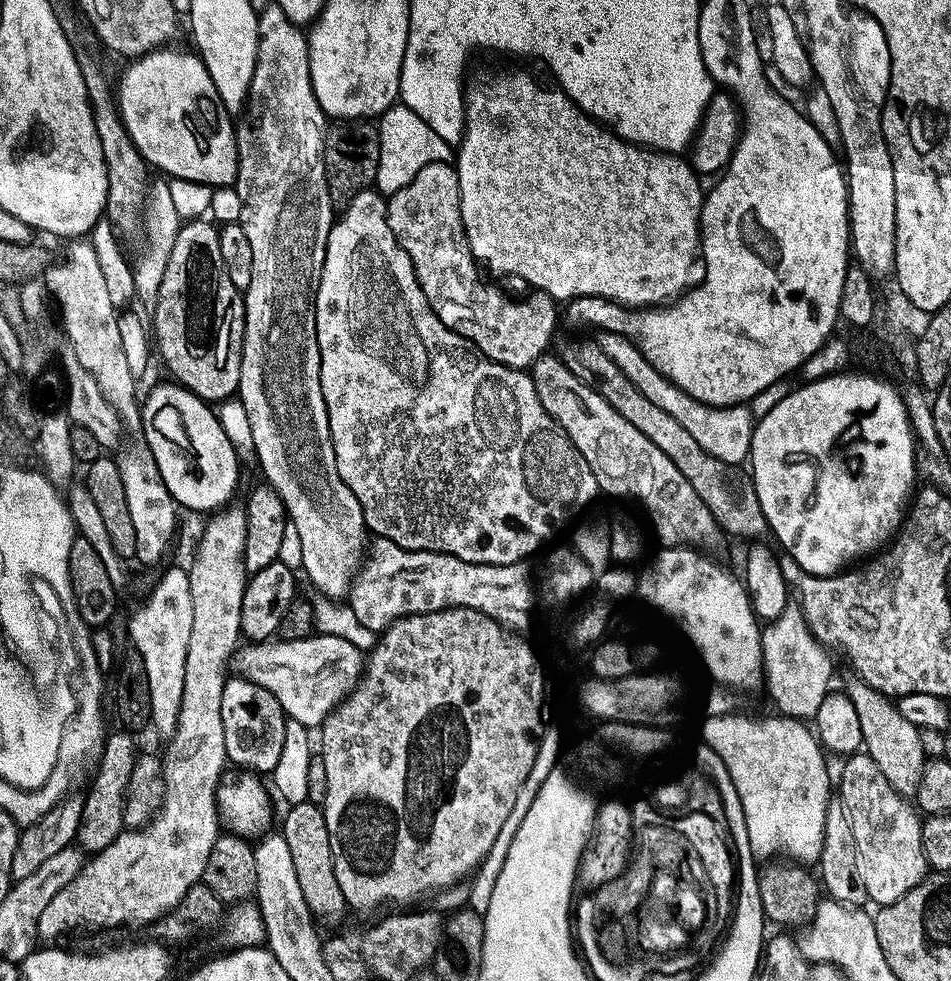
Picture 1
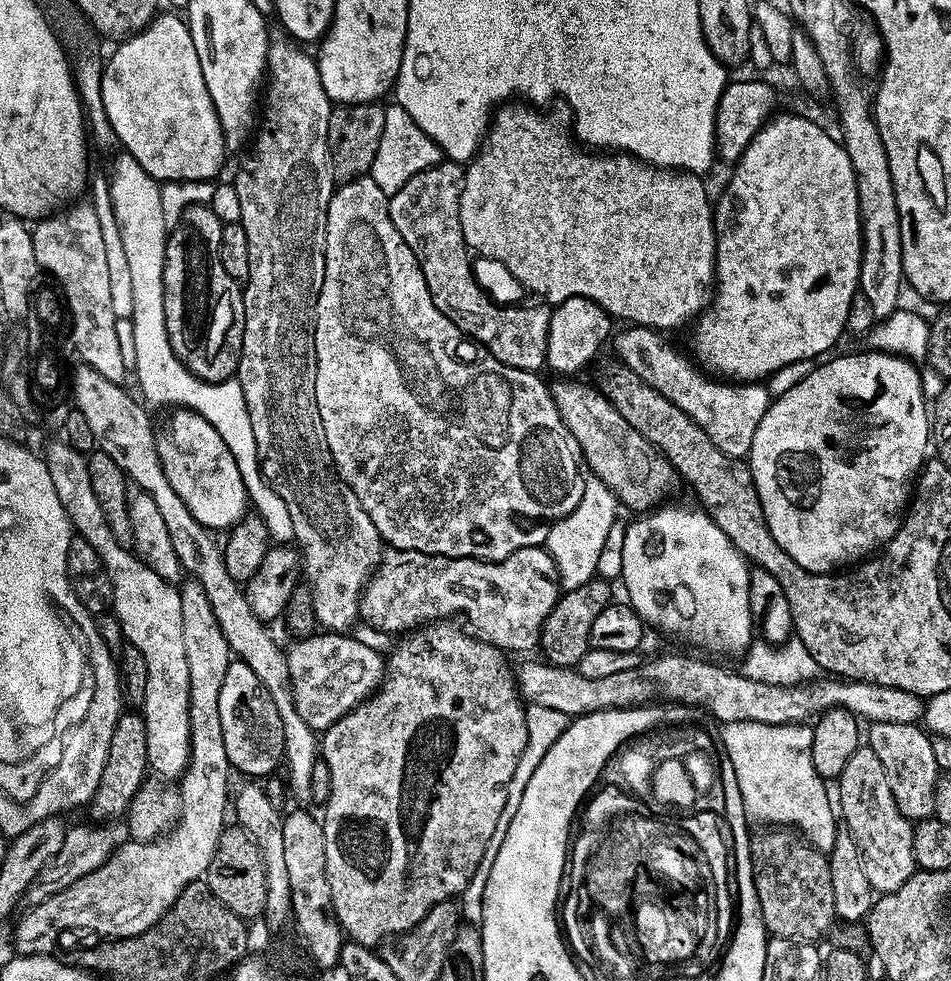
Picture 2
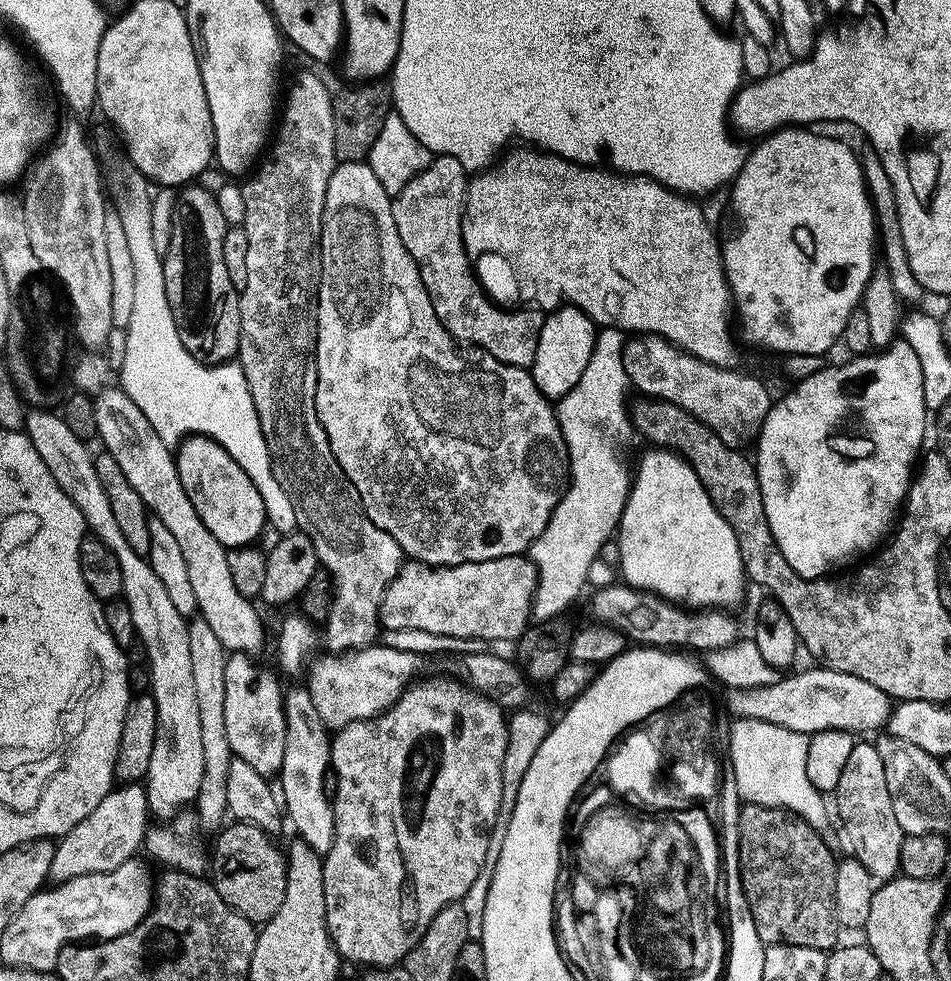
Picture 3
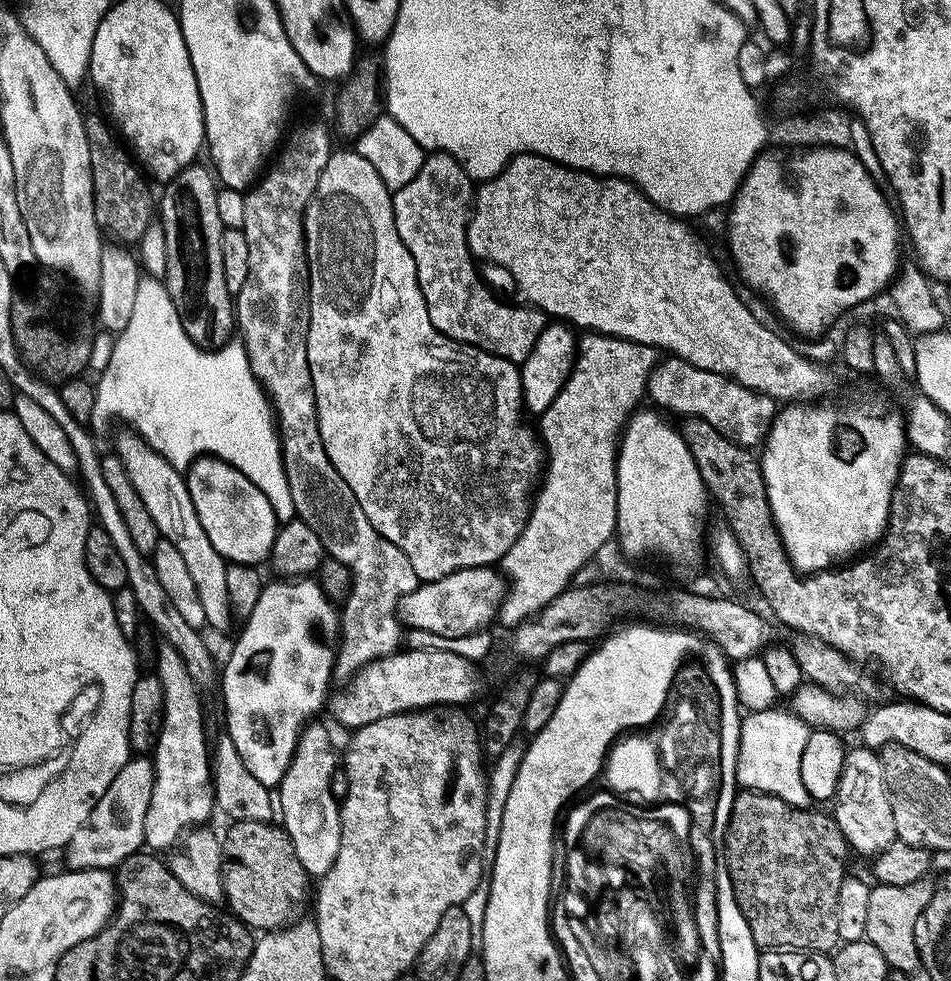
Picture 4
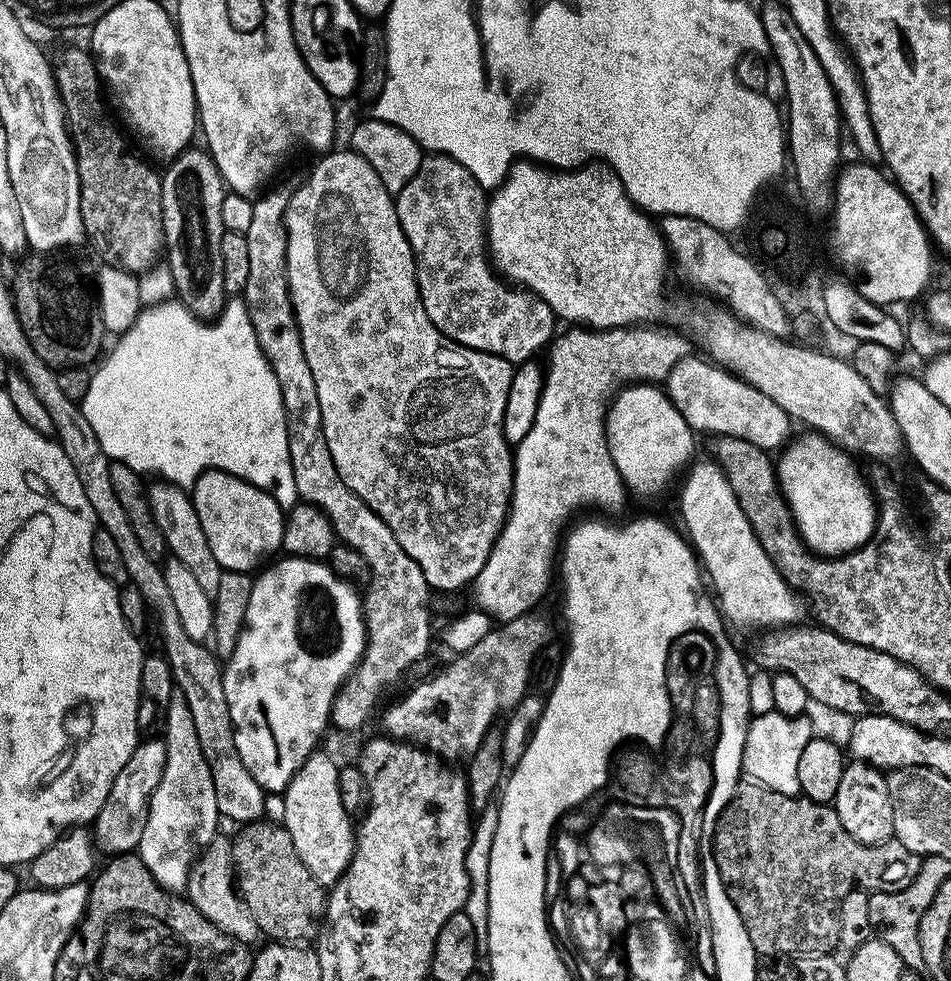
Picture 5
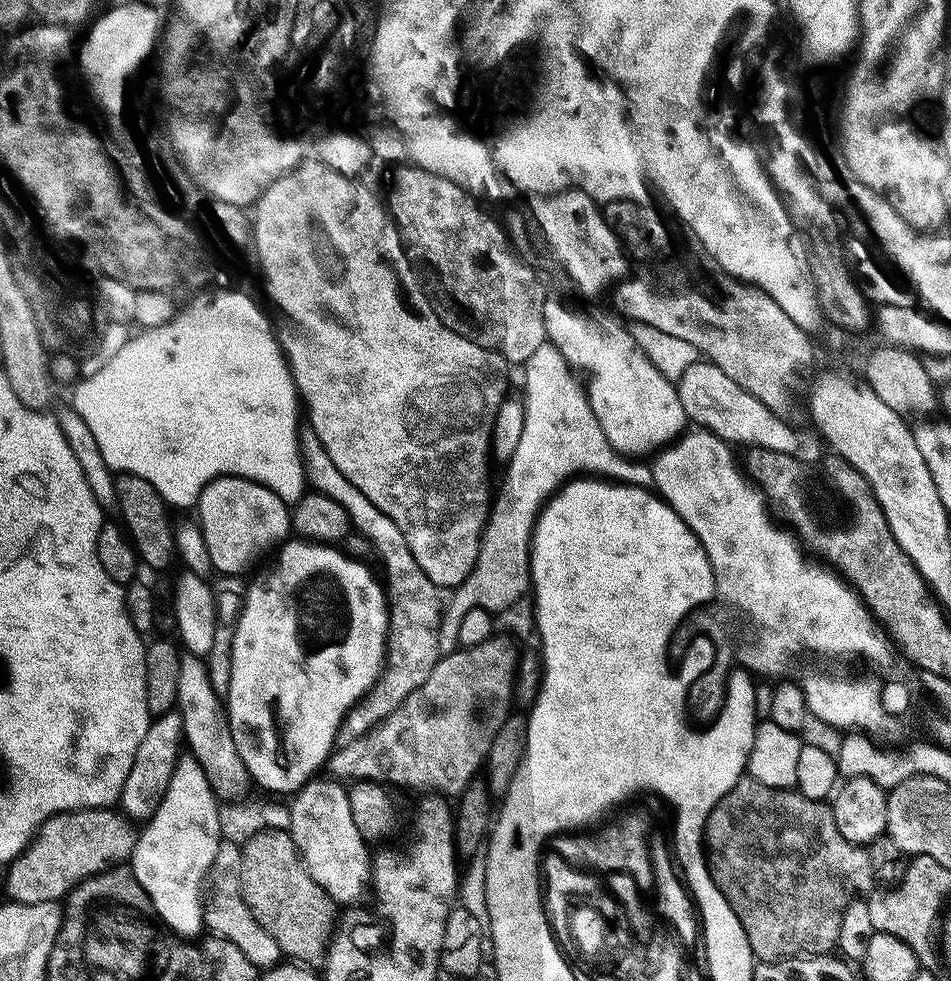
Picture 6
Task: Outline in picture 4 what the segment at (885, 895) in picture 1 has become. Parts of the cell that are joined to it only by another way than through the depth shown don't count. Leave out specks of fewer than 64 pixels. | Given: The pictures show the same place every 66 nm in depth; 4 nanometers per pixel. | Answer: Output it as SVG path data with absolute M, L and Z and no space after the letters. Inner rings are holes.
M867 746L859 747L853 747L848 753L848 766L842 774L834 801L834 819L855 855L857 852L860 856L875 858L897 843L894 806L890 806L890 794L882 775L879 755Z

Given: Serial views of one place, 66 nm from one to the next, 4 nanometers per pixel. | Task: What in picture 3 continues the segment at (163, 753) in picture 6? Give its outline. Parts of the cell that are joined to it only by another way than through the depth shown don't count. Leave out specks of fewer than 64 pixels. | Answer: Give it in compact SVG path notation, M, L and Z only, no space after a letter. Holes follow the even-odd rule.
M136 782L117 787L100 803L98 810L86 818L86 822L78 822L78 826L74 826L74 830L70 830L70 834L63 836L56 844L49 881L53 885L65 884L86 874L106 874L118 870L118 866L137 859L149 827L147 787Z

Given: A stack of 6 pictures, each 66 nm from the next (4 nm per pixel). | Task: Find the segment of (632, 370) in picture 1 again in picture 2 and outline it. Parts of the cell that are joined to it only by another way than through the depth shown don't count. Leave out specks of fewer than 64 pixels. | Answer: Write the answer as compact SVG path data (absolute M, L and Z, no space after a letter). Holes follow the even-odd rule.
M628 326L623 330L625 332L617 331L614 336L616 352L620 355L617 356L619 363L634 370L634 374L638 374L646 386L654 386L662 398L670 398L678 410L698 422L698 426L702 426L702 430L710 436L710 442L714 442L722 454L732 460L747 461L754 450L758 426L762 426L762 418L766 418L770 407L767 387L763 383L721 382L705 374L691 359L688 361L682 353L675 352L664 341L667 339L654 328Z

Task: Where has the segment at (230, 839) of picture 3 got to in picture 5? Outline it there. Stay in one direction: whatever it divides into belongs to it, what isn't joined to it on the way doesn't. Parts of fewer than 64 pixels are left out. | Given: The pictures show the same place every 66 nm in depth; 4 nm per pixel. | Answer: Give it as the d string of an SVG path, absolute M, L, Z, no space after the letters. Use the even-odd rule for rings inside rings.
M252 822L247 825L248 828L240 837L235 837L234 847L232 850L232 858L236 862L236 883L238 885L238 891L240 896L244 900L244 904L250 910L250 914L254 918L254 922L258 922L261 933L269 941L279 942L289 946L304 946L307 945L307 940L315 941L322 932L322 921L326 916L326 889L317 882L316 879L310 874L310 870L306 870L306 866L302 862L302 858L298 854L298 850L294 846L294 838L290 838L287 828L281 826L279 823L276 824L264 824L265 822Z

